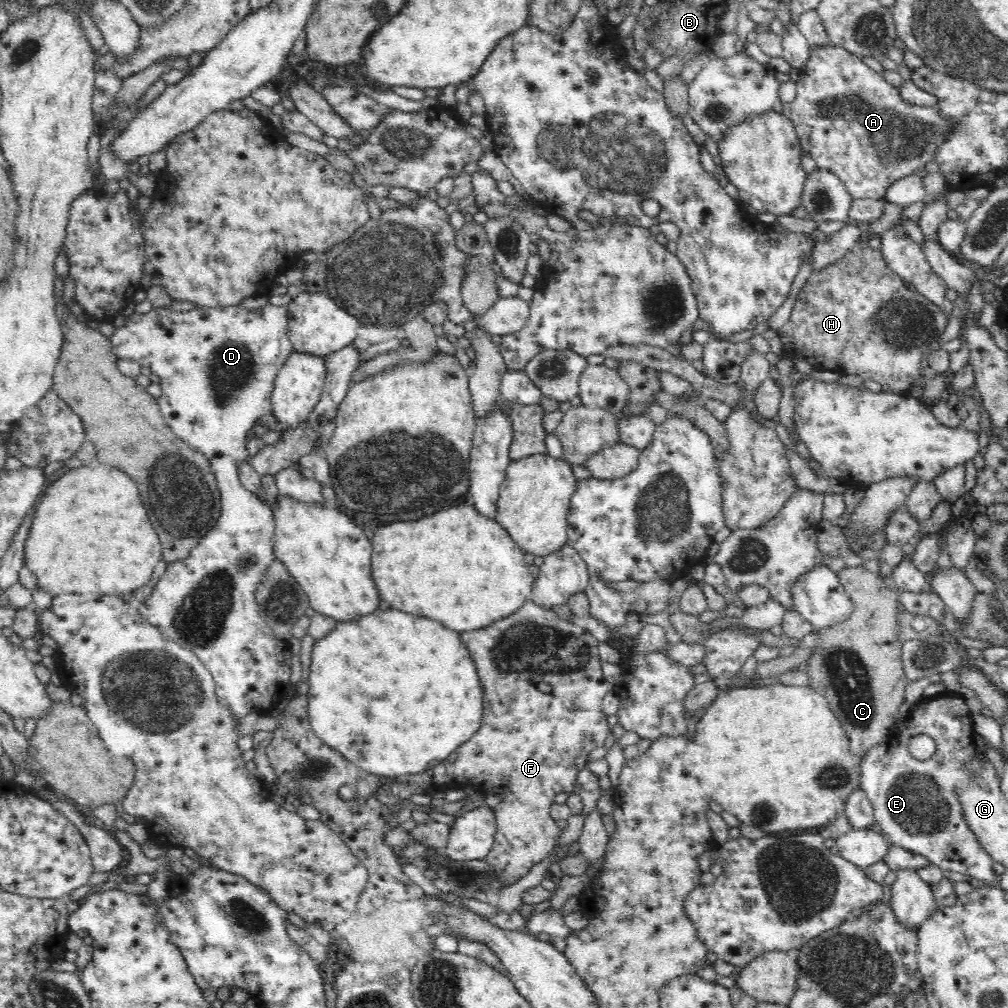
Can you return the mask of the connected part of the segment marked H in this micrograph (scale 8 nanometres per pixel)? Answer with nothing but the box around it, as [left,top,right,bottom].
[777,242,948,394]

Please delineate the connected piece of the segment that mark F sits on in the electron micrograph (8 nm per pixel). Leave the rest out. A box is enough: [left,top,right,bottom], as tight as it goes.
[390,600,613,887]

